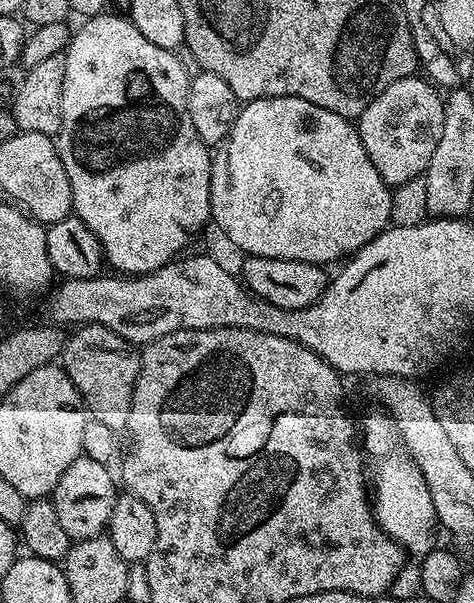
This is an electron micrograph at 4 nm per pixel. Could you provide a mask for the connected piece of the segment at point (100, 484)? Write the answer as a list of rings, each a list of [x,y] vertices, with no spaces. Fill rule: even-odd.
[[[82,455],[75,459],[75,463],[71,463],[71,467],[67,467],[67,471],[63,471],[63,475],[59,475],[59,483],[55,483],[51,500],[70,542],[89,541],[106,532],[113,504],[119,496],[119,489],[113,486],[109,471],[109,465],[95,463],[95,459]]]

